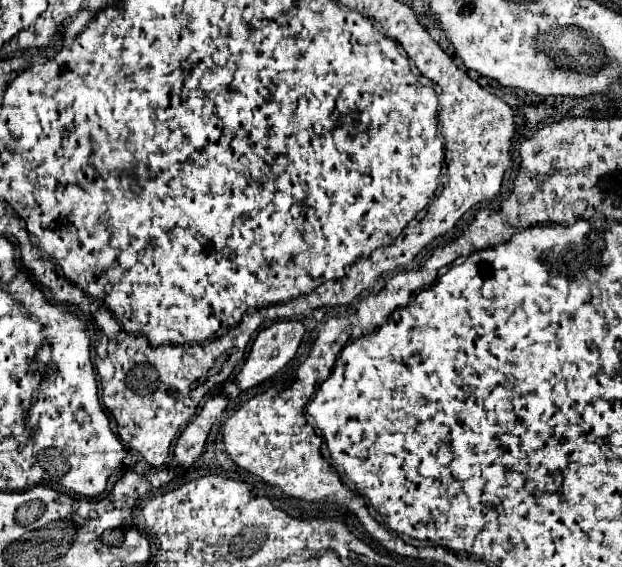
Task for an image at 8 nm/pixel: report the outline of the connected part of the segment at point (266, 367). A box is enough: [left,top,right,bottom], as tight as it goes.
[222,320,306,397]

